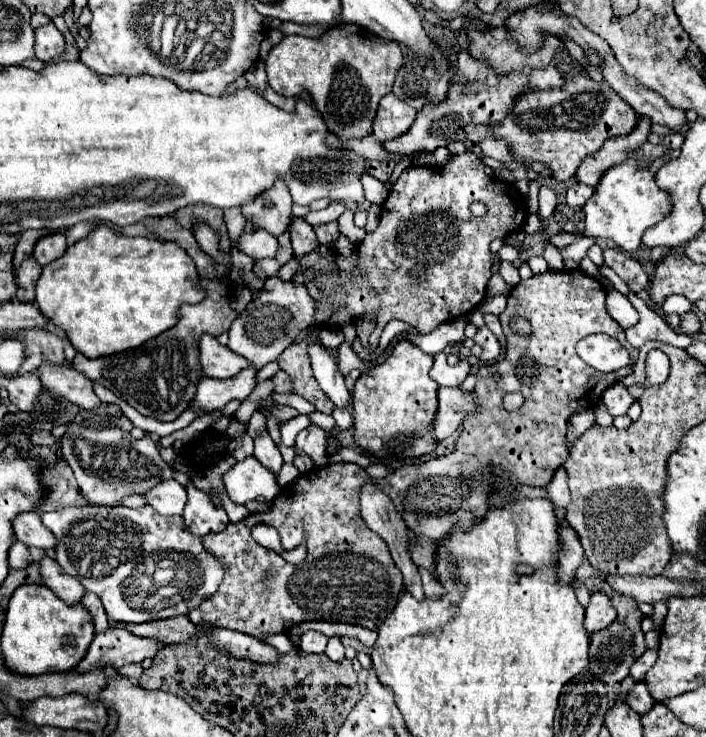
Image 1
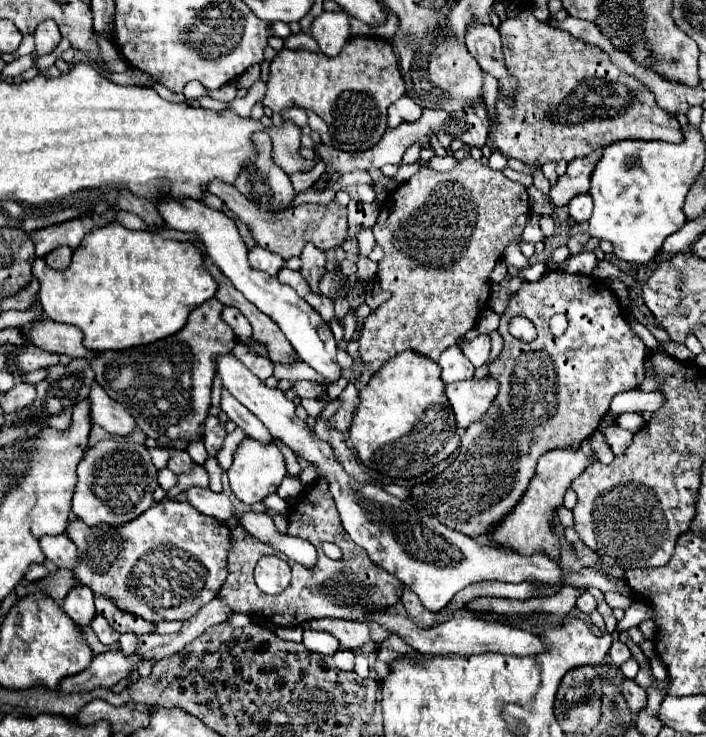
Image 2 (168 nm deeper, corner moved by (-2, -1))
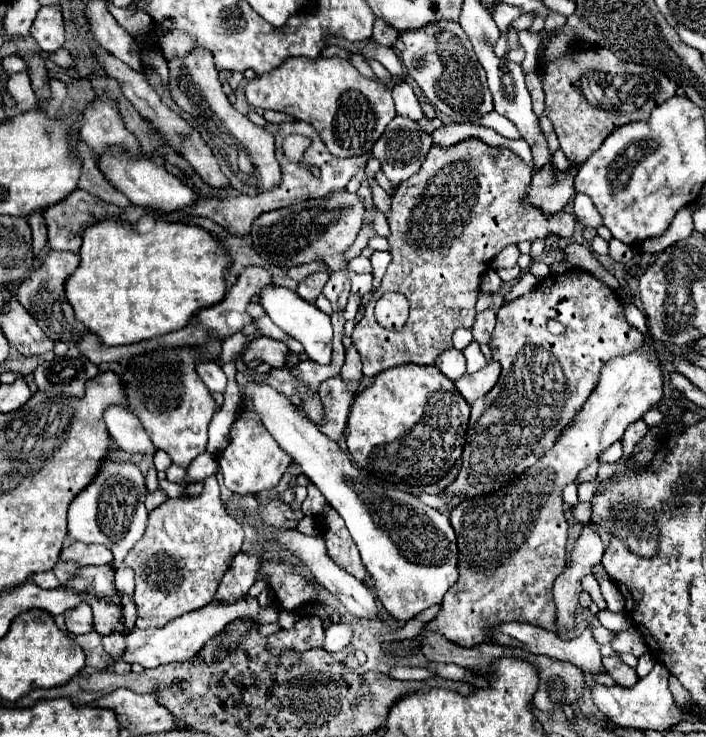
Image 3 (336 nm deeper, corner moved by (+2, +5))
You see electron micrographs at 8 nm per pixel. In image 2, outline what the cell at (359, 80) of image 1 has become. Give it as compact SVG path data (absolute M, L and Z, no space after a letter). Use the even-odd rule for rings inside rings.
M350 37L340 55L328 57L306 49L282 49L270 63L270 79L262 105L280 113L290 107L314 111L326 121L332 147L340 151L366 151L388 129L388 105L406 93L396 53L380 37Z

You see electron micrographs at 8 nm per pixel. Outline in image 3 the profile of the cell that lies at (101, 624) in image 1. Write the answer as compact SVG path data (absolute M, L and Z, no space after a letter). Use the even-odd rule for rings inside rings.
M114 631L114 633L110 633L110 635L100 635L100 639L102 639L102 645L104 645L104 649L108 651L110 657L118 657L118 655L122 655L124 649L126 649L124 635L118 633L118 631Z

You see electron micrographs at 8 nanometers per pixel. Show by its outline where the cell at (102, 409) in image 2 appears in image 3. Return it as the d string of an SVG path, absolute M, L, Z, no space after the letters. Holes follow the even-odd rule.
M110 405L104 411L104 423L112 441L128 453L154 453L156 447L150 443L142 423L126 407Z

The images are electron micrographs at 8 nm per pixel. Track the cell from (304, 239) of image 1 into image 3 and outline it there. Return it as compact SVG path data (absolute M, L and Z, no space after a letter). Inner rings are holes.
M316 271L314 275L306 277L306 279L298 285L296 293L298 293L302 299L306 299L306 301L312 301L312 303L314 303L314 301L318 299L318 295L320 295L322 287L326 285L326 281L328 281L328 273L324 273L324 271Z

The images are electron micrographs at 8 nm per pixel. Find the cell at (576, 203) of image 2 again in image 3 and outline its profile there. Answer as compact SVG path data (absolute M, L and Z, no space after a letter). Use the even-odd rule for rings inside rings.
M578 193L574 197L574 215L582 225L588 225L588 227L600 227L602 225L600 213L596 211L594 203L590 203L590 197L586 197L582 193Z

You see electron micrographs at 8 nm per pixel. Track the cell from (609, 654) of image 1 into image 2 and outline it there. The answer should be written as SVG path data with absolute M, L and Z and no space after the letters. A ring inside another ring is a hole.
M614 641L612 643L612 647L610 647L610 661L612 661L612 665L614 667L620 667L626 659L630 659L632 655L630 655L630 649L622 643L622 641Z

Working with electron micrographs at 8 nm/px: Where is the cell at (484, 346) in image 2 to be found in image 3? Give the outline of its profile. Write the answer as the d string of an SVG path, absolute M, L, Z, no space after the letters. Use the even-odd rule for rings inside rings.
M472 341L466 349L462 349L462 353L464 353L466 363L468 363L468 373L476 373L482 367L486 367L486 363L488 363L486 357L484 357L484 353L480 351L480 345L476 341Z

